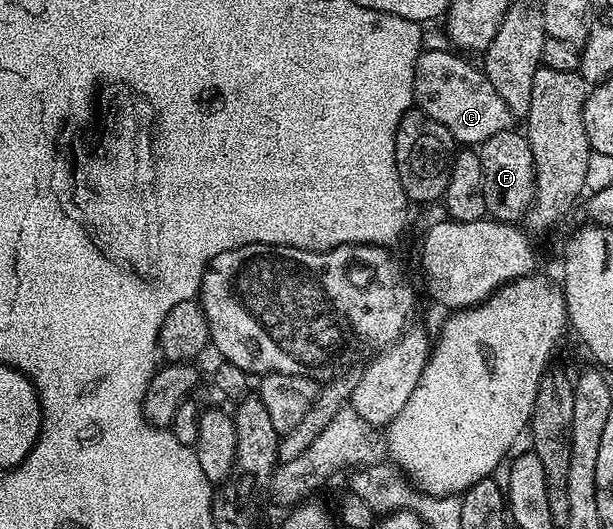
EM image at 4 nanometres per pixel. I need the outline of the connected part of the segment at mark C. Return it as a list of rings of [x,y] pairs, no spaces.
[[[450,48],[442,51],[423,50],[416,60],[414,101],[417,109],[423,110],[432,116],[432,120],[444,124],[444,128],[452,132],[455,143],[474,148],[496,136],[496,132],[511,129],[512,115],[508,104],[500,100],[496,88],[488,84],[486,73],[466,58],[469,57]]]

